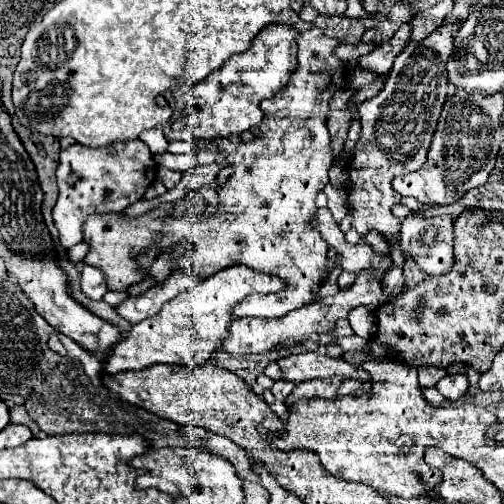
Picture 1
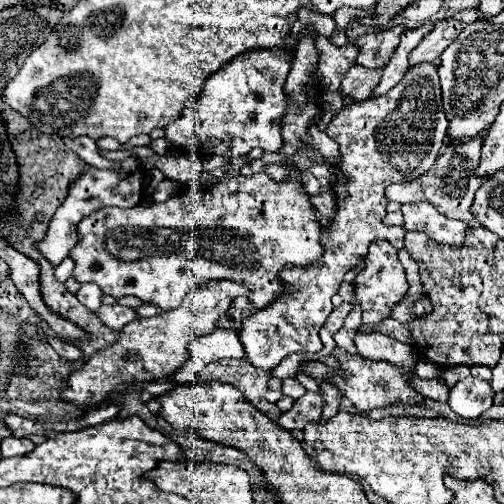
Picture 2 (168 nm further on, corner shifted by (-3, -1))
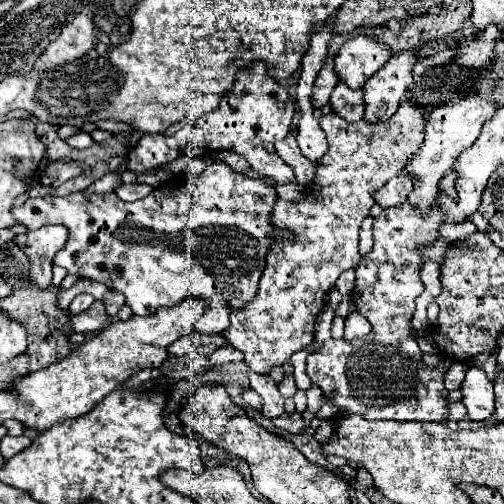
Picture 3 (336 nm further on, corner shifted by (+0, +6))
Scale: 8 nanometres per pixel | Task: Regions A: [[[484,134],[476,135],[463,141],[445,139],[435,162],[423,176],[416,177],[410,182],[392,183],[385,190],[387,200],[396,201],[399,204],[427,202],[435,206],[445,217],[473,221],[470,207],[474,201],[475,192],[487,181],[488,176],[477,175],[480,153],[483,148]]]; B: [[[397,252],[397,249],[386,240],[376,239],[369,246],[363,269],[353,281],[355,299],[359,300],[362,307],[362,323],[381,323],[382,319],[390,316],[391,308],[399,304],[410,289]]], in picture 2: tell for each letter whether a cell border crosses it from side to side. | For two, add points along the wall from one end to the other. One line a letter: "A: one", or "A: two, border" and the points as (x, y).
A: one
B: one

